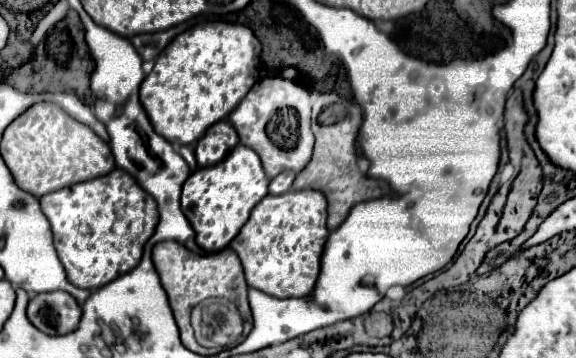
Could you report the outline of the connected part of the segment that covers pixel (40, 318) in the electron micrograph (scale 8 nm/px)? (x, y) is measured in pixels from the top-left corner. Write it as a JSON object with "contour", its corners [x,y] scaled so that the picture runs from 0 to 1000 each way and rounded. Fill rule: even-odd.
{"contour":[[[111,816],[63,821],[49,849],[49,894],[76,933],[101,939],[132,922],[142,866],[135,844]]]}

